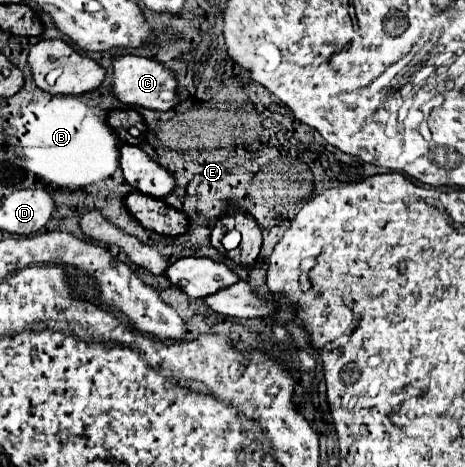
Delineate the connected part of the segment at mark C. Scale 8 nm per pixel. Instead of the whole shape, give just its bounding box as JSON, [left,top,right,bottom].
[114,56,180,112]

